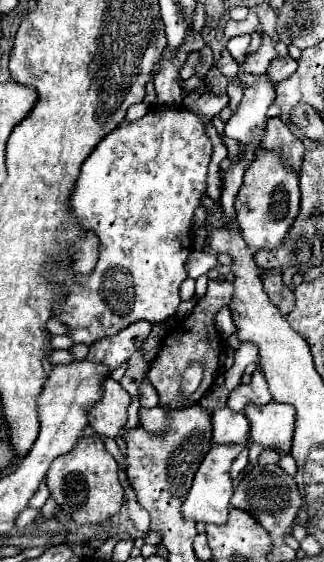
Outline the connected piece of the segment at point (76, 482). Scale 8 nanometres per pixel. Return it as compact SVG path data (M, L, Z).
M100 435L80 437L70 453L58 457L52 463L48 471L48 489L58 507L68 513L76 521L76 525L104 523L112 519L124 503L124 489L118 481L118 465L106 451Z

